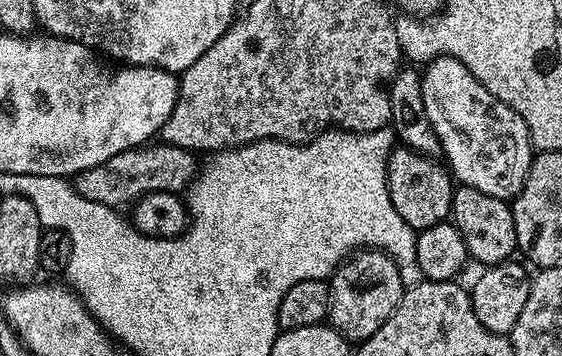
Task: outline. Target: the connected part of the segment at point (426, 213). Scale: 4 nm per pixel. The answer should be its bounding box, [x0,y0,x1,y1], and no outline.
[389,145,454,233]

